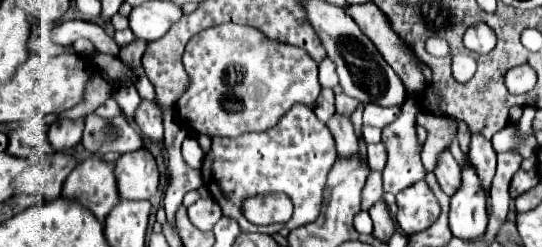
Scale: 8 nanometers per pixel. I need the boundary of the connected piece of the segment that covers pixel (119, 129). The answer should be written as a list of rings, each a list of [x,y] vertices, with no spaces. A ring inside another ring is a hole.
[[[98,115],[84,117],[82,145],[86,151],[106,155],[110,151],[130,153],[142,147],[142,139],[122,115],[114,119],[102,119]]]

